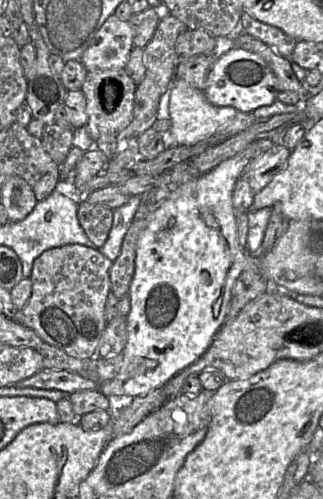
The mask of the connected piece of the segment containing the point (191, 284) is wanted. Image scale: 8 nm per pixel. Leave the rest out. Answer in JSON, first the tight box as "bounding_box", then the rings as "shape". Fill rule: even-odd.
{"bounding_box":[98,142,255,398],"shape":[[[255,142],[209,172],[181,186],[150,217],[136,246],[135,271],[129,288],[130,312],[127,316],[127,343],[122,352],[123,363],[113,380],[102,382],[98,387],[105,397],[135,398],[163,387],[208,350],[227,320],[235,282],[248,265],[255,264],[255,256],[249,257],[238,243],[233,207],[235,184],[254,159],[254,153]]]}

